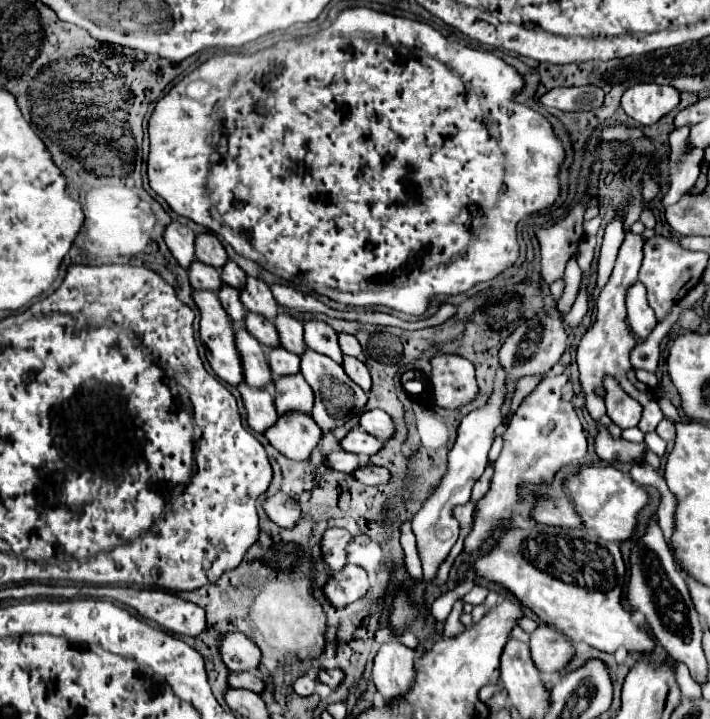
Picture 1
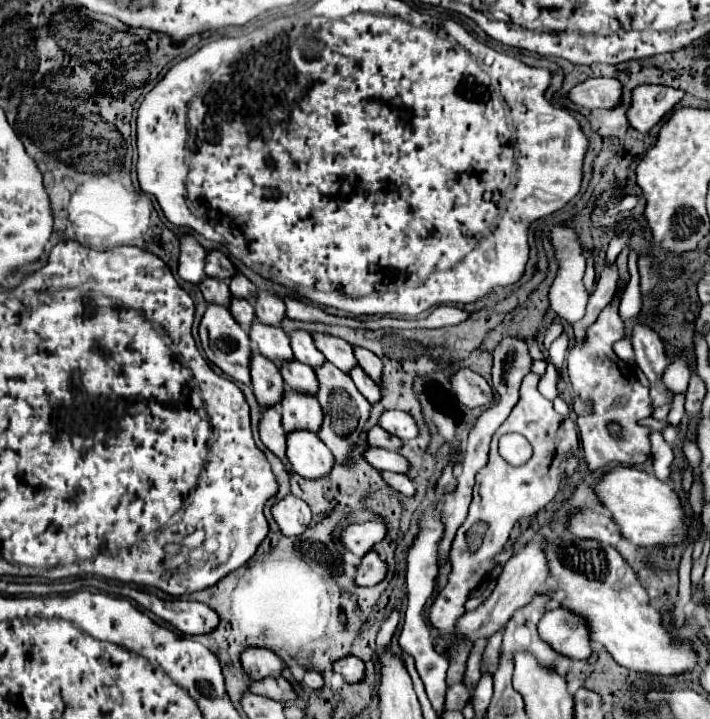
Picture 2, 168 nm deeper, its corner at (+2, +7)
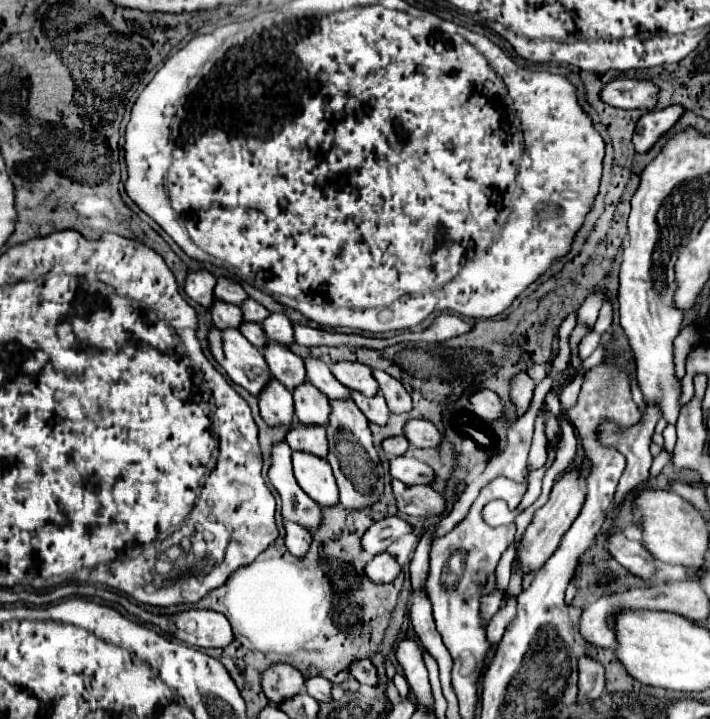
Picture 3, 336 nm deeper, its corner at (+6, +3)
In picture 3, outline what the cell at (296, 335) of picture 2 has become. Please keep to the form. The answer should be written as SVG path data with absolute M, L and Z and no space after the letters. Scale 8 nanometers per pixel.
M307 358L307 360L305 360L305 368L307 368L307 378L309 378L309 382L311 382L321 394L325 394L331 402L333 402L333 400L351 398L351 390L347 390L347 386L343 386L343 384L331 374L329 366L323 364L321 360Z

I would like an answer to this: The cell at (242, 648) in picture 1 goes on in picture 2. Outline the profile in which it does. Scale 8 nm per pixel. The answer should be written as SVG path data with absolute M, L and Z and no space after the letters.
M247 646L241 652L241 666L251 680L261 680L265 676L277 674L283 668L281 658L277 658L271 650L259 646Z

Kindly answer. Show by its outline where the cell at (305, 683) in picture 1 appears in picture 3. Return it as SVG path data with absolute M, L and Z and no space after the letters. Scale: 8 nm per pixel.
M315 676L315 678L309 678L307 680L307 694L313 696L317 702L331 702L333 696L331 696L331 682L323 676Z

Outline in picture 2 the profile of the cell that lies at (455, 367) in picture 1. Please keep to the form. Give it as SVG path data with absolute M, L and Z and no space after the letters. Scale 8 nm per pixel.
M461 368L451 376L451 390L459 404L469 408L487 406L493 400L493 390L483 376L475 374L469 368Z

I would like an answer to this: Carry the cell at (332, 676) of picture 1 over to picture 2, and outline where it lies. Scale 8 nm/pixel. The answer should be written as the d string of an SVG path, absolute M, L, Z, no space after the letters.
M345 656L333 664L333 672L341 674L349 684L359 682L363 678L363 670L365 670L365 664L355 656Z

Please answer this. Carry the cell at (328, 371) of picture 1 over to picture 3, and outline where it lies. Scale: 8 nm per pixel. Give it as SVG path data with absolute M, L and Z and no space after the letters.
M351 400L331 402L331 420L327 426L327 440L329 440L329 456L327 462L333 468L337 478L341 504L347 510L363 510L371 508L379 498L383 498L383 464L379 454L373 446L369 422L363 412Z

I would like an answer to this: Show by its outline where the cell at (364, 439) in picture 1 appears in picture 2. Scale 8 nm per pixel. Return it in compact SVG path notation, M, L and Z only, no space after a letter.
M373 426L373 428L367 432L367 444L369 444L369 446L377 446L377 448L387 448L387 450L397 450L403 442L401 442L397 436L385 432L383 428Z

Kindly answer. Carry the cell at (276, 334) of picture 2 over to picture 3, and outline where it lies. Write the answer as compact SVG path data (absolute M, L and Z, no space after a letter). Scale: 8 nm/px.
M269 342L263 348L263 356L271 368L273 378L277 378L287 390L295 390L297 386L307 382L303 358L293 354L287 346L279 346L279 342Z

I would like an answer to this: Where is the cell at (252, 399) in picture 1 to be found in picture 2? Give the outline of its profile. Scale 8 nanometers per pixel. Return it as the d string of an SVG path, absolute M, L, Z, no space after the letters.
M261 410L259 416L259 436L263 440L263 444L277 454L283 462L287 462L285 456L285 430L281 426L281 416L277 410Z

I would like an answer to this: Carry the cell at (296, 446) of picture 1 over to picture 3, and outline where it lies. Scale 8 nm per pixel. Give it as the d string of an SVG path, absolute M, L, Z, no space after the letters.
M295 452L293 470L303 492L309 494L319 506L325 506L325 508L337 506L339 492L337 492L335 476L327 460L307 452Z

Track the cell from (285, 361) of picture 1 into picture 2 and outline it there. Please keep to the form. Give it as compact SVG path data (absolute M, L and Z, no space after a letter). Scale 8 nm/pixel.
M291 360L291 362L285 362L283 366L279 366L279 372L281 372L287 388L309 392L309 394L315 394L317 392L315 372L307 364L297 362L297 360Z

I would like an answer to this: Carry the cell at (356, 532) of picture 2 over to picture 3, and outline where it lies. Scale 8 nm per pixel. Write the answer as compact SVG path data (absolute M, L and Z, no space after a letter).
M389 516L389 518L373 524L365 532L361 544L363 544L363 550L367 550L369 554L375 556L375 554L385 552L391 542L395 542L399 536L409 534L409 532L413 532L413 526L407 520L403 520L399 516Z

